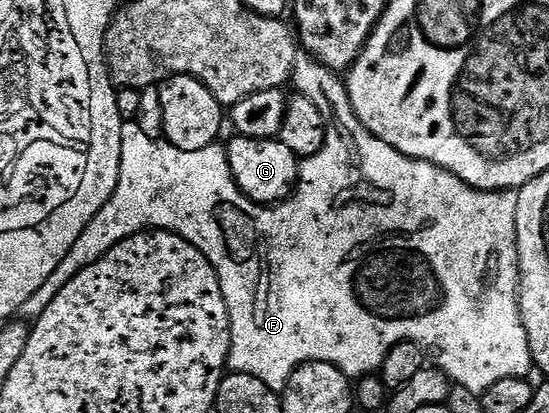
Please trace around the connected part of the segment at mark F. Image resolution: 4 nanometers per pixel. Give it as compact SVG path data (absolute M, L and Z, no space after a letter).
M306 52L296 53L290 85L296 91L315 99L317 105L323 107L323 115L327 121L327 135L321 152L317 152L312 158L305 158L299 164L299 182L295 185L295 192L285 202L278 204L256 204L246 198L239 190L235 177L227 163L227 147L223 144L206 146L197 152L185 152L181 148L172 146L166 140L150 138L141 132L141 128L135 121L124 121L121 128L121 172L117 180L117 188L111 199L104 204L89 220L85 232L77 236L73 248L65 252L65 260L57 264L53 276L41 284L25 300L21 311L22 317L36 320L42 317L45 308L53 304L57 292L73 280L85 268L89 268L99 258L103 258L119 242L126 238L132 238L135 234L144 233L152 228L157 230L169 230L172 234L180 234L187 242L192 242L195 247L209 260L209 264L217 272L221 292L225 296L225 304L231 321L231 351L227 357L227 365L236 374L252 374L257 376L270 390L282 392L287 389L287 381L291 373L298 366L306 362L324 362L336 366L348 379L358 380L364 376L371 376L382 367L387 353L400 344L414 344L424 351L432 350L435 353L434 365L447 375L454 385L469 388L469 392L482 395L497 380L509 380L510 378L527 378L533 370L531 353L529 352L529 340L523 327L523 321L519 315L519 253L517 252L517 200L518 193L513 190L475 190L469 184L465 184L457 176L453 176L447 170L434 166L428 162L422 162L416 158L410 158L397 152L385 140L377 140L361 120L353 112L353 104L349 100L347 83L336 71L328 66L320 64L316 58Z

